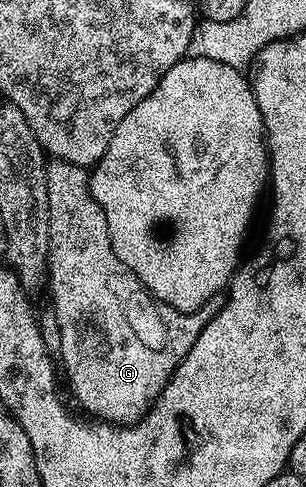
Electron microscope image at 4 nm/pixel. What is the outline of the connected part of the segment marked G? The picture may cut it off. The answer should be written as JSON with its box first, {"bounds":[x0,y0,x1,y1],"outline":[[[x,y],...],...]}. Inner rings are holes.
{"bounds":[47,161,221,425],"outline":[[[68,161],[47,162],[47,186],[49,187],[49,293],[57,313],[57,332],[61,335],[61,367],[67,371],[75,397],[88,409],[92,418],[112,425],[134,425],[142,421],[151,410],[164,387],[171,382],[173,371],[185,359],[193,347],[197,335],[201,335],[209,319],[219,312],[221,305],[212,299],[196,313],[178,313],[172,305],[160,306],[159,302],[142,287],[133,286],[129,267],[117,259],[111,246],[109,227],[105,223],[105,211],[93,199],[89,173],[82,165]]]}

